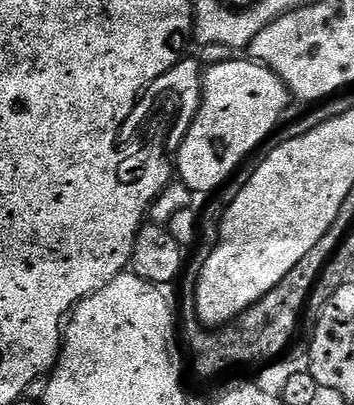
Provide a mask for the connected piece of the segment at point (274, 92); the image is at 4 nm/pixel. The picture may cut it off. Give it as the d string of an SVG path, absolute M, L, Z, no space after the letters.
M253 59L216 63L205 70L202 78L202 103L190 125L184 143L176 151L176 177L194 193L210 193L222 188L239 172L238 164L283 120L282 112L292 98L286 84L271 69Z

